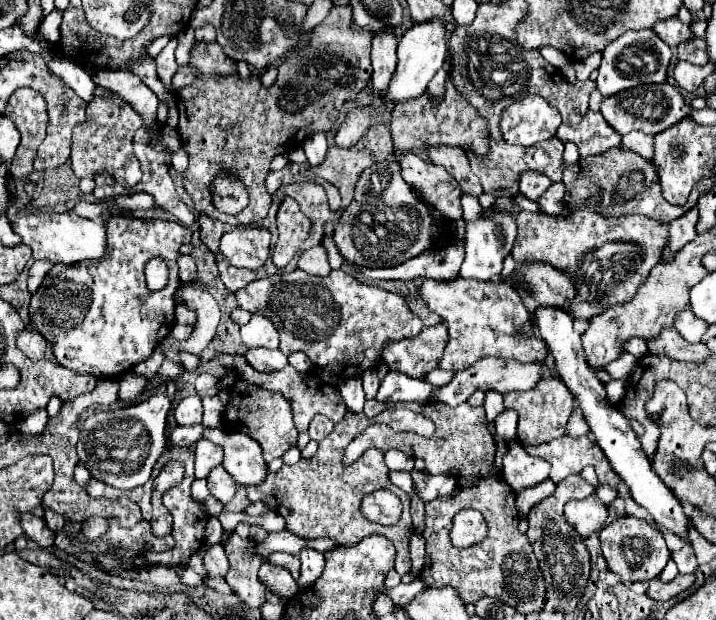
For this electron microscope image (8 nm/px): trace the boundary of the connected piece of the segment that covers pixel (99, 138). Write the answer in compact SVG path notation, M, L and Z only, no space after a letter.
M111 92L109 98L93 98L89 104L87 120L73 128L71 166L79 178L93 178L99 172L109 172L119 184L133 188L141 180L141 166L133 154L133 134L143 126L141 116L119 94Z

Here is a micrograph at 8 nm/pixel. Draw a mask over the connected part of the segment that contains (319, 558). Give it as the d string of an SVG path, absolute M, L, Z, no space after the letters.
M305 550L301 552L301 578L299 578L299 586L301 588L311 588L311 584L315 584L315 580L321 576L325 568L325 556L317 550Z

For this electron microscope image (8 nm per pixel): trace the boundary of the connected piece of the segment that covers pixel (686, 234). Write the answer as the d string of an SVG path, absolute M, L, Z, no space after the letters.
M691 208L687 214L683 214L681 218L673 220L669 224L669 242L667 242L667 250L663 252L663 262L671 260L675 256L675 252L679 248L683 248L683 244L691 242L697 232L695 232L695 224L697 224L697 218L699 218L699 212L697 208Z

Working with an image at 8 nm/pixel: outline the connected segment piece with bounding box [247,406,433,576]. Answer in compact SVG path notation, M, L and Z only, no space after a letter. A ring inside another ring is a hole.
M391 406L375 418L367 418L363 412L347 411L345 418L335 424L333 432L327 438L323 438L323 442L319 442L317 454L313 458L301 460L299 464L293 464L293 466L281 466L279 472L267 474L267 480L263 480L263 484L247 488L247 496L250 502L261 500L261 502L265 502L267 508L272 511L276 510L277 514L281 514L285 518L285 528L301 538L327 536L327 538L333 538L339 546L357 544L369 534L383 534L385 538L391 538L391 542L396 546L394 568L399 576L403 576L403 574L409 574L409 570L411 570L409 534L413 531L413 524L410 498L401 488L391 484L389 468L383 462L383 454L377 450L367 450L361 456L361 460L349 468L343 468L343 464L341 464L345 446L355 436L359 436L371 422L383 422L397 432L415 432L425 438L429 438L433 434L433 422L429 418L425 418L423 414L417 414L417 418L415 418L415 412L407 410L405 406ZM309 468L311 468L311 482L309 482ZM379 488L395 492L403 502L401 520L395 526L388 527L375 522L367 522L367 518L359 510L363 496L375 492Z

